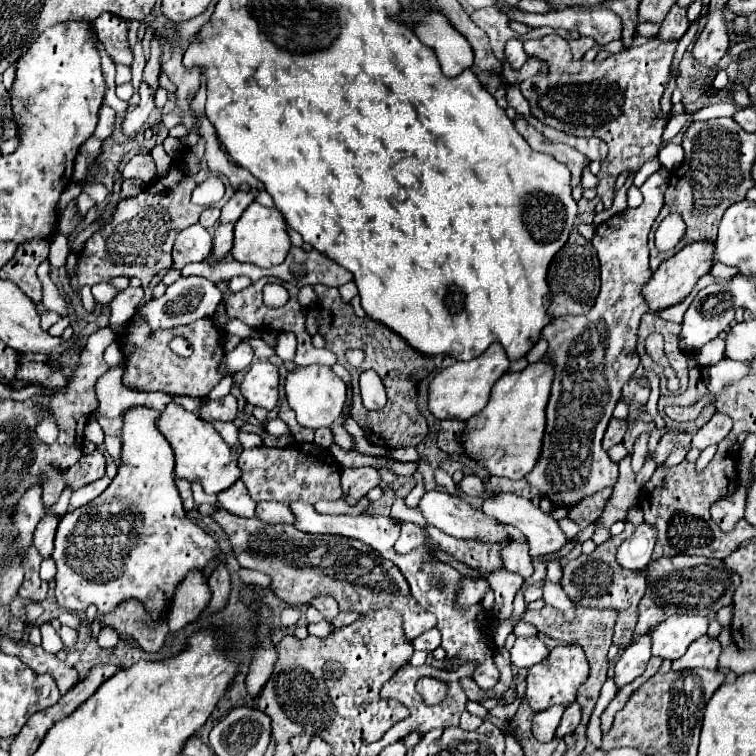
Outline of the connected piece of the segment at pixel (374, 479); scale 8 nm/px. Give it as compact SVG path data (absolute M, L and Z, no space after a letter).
M341 467L341 489L349 505L357 505L369 489L379 485L379 481L381 477L375 467L359 467L359 469Z

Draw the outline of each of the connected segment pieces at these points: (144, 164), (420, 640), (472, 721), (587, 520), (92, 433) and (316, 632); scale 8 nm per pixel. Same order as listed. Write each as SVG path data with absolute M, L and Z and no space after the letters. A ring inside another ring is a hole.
M141 153L141 155L135 155L123 169L123 179L129 179L129 177L139 177L147 187L155 183L157 175L155 175L155 161L149 153Z
M431 629L431 631L423 633L423 635L419 635L413 641L413 647L417 651L435 651L439 647L439 643L441 643L441 633L437 629Z
M465 711L465 713L461 715L461 725L459 725L459 727L461 727L463 731L467 731L467 729L473 731L473 729L477 729L481 723L483 723L481 717L475 717L475 715L471 715L471 713Z
M611 487L605 489L605 491L599 491L597 495L589 497L589 499L583 499L583 503L575 505L571 511L569 511L569 519L573 519L575 523L579 523L581 529L585 529L587 525L595 525L595 521L599 519L601 511L605 509L609 497L611 497Z
M89 419L84 429L84 439L100 445L104 442L104 438L105 434L99 423L94 419Z
M322 621L320 624L307 623L307 631L309 631L309 635L321 638L327 637L333 632L331 625L326 621Z

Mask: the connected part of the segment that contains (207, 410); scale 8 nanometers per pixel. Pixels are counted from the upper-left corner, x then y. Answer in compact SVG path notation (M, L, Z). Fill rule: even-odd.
M227 395L217 401L205 401L199 407L197 415L207 421L233 421L237 417L237 399L233 395Z

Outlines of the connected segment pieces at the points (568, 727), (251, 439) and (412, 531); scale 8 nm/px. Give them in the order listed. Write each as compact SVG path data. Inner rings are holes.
M573 703L569 709L565 709L563 719L561 719L561 723L559 723L557 731L555 731L555 737L563 739L567 733L573 733L575 727L579 725L579 721L581 721L581 707L577 703Z
M239 429L238 439L244 449L250 449L262 445L261 437L256 433L248 433Z
M403 523L401 525L401 537L395 543L397 553L409 553L413 547L419 547L425 543L423 529L415 523Z

